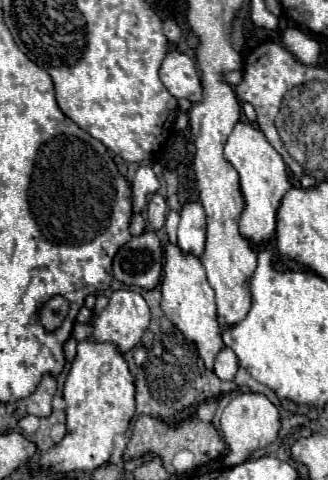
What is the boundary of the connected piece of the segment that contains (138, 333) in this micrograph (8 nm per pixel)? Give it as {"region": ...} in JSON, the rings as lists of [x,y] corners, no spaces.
{"region":[[[120,288],[120,290],[112,292],[106,310],[102,310],[98,314],[98,320],[94,322],[94,326],[76,322],[74,330],[72,330],[72,336],[76,340],[88,338],[88,340],[98,340],[98,342],[114,342],[114,344],[120,346],[120,352],[128,352],[130,348],[134,348],[140,342],[148,324],[150,324],[150,308],[148,308],[146,300],[142,298],[142,294],[138,294],[134,290]]]}

